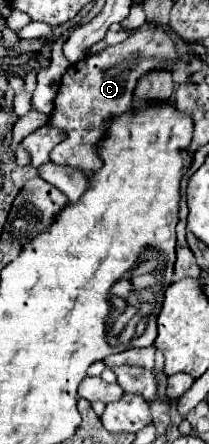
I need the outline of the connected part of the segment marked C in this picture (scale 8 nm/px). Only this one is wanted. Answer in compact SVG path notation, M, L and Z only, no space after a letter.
M137 29L127 41L111 45L97 55L87 55L73 63L61 77L55 109L49 115L49 123L61 127L67 133L67 139L51 151L51 161L55 165L77 167L83 173L93 175L103 165L95 145L105 139L113 115L123 115L131 109L131 99L141 75L159 71L161 67L175 71L177 59L179 55L175 51L175 43L167 33L161 29Z

